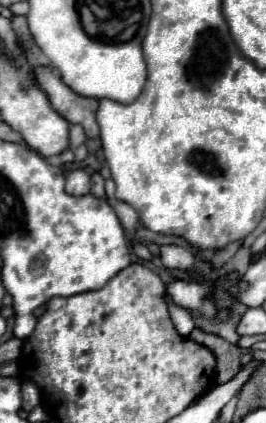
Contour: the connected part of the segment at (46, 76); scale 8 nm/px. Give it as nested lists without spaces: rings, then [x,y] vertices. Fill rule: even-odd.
[[[35,66],[35,78],[39,78],[39,86],[47,90],[51,106],[55,106],[55,110],[59,110],[59,114],[63,114],[69,124],[81,124],[87,138],[99,136],[99,126],[95,122],[95,98],[85,98],[69,90],[63,80],[51,70],[51,66]]]

